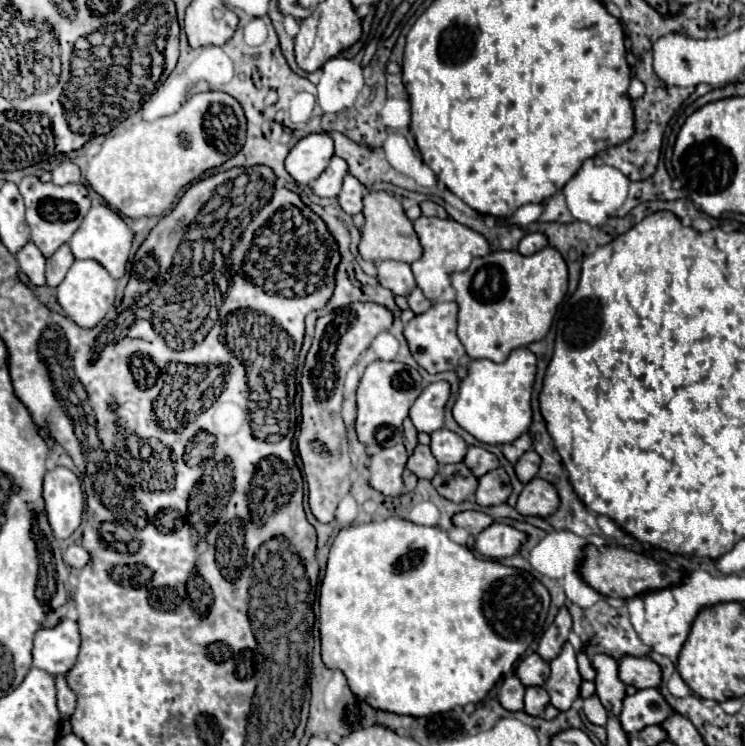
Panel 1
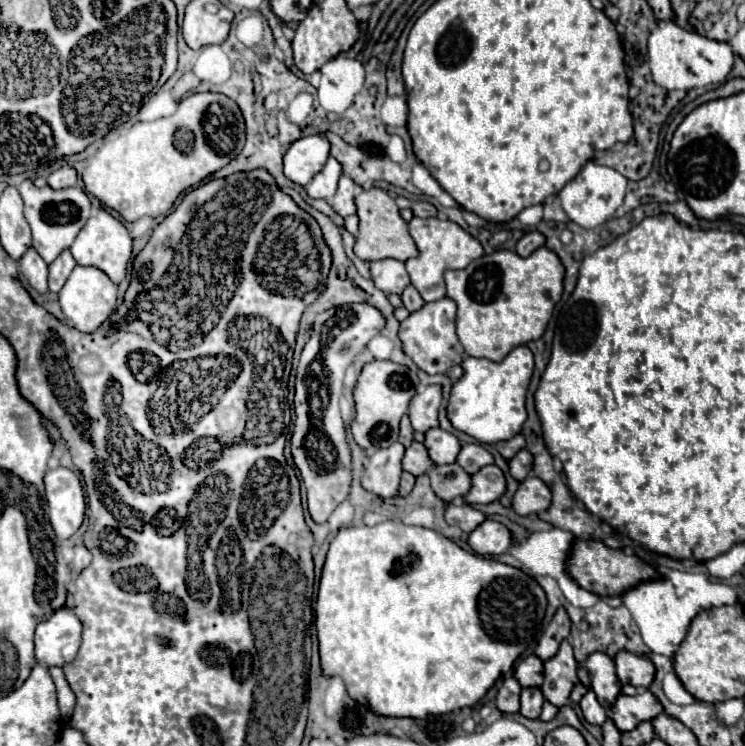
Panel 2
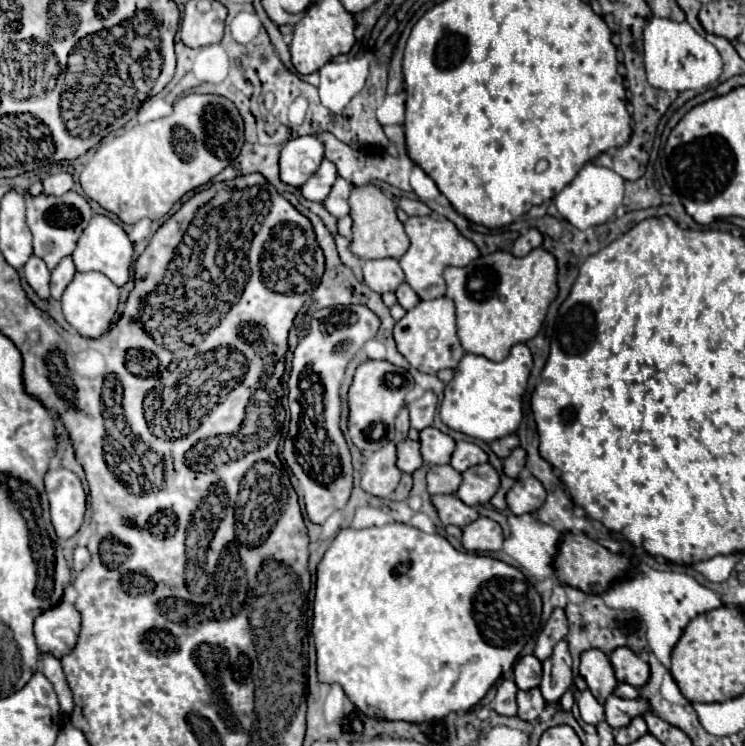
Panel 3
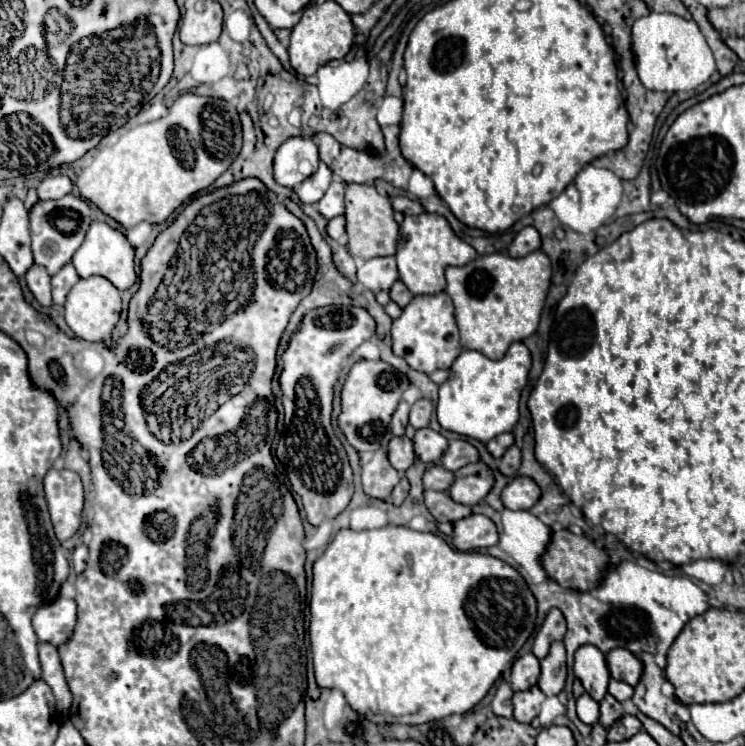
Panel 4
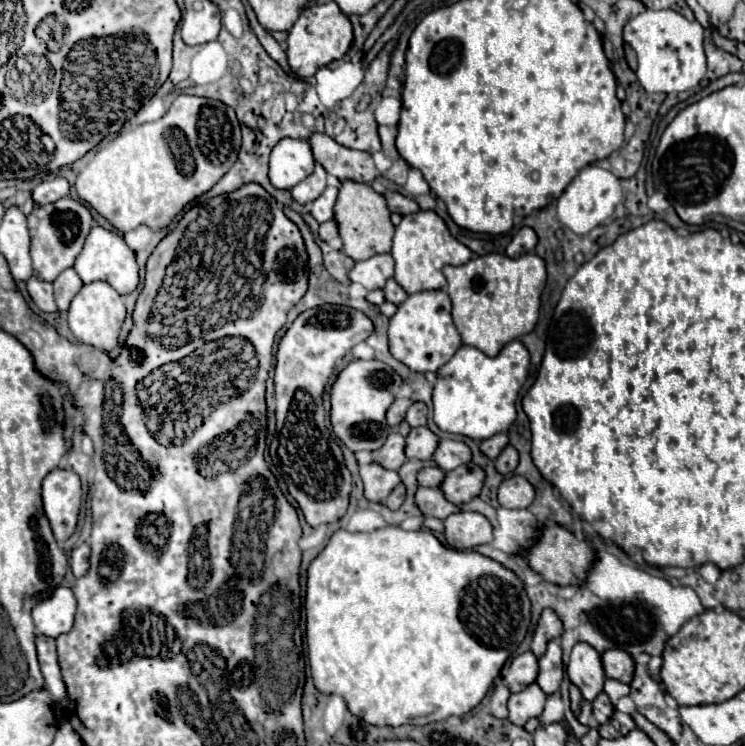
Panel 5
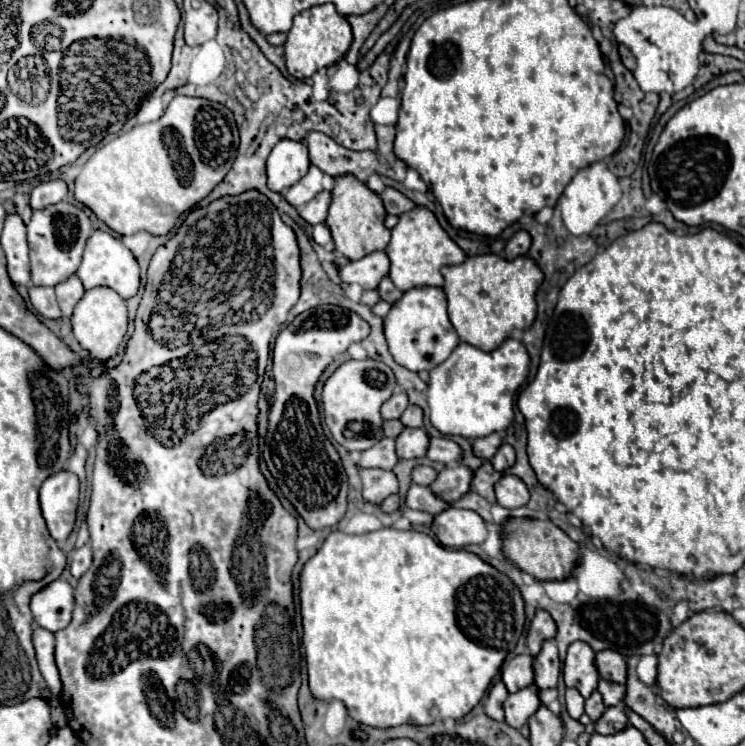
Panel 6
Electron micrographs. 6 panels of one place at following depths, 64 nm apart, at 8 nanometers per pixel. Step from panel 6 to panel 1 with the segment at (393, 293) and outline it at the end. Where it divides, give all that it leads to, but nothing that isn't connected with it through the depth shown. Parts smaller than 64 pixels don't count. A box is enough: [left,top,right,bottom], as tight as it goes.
[408,288,434,314]

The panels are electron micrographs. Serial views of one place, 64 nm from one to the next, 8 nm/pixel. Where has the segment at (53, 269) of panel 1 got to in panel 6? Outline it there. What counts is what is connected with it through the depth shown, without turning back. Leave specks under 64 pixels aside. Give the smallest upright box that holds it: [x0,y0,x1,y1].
[54,274,84,316]

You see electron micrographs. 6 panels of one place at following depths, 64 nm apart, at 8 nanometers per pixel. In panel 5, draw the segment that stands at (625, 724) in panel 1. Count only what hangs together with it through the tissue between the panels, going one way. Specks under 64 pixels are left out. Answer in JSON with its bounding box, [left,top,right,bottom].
[592,692,614,724]

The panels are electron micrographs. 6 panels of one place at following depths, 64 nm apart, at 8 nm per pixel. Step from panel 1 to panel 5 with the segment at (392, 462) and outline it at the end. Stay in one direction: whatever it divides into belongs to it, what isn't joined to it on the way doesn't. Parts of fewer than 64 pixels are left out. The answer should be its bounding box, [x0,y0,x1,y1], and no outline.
[360,462,400,502]

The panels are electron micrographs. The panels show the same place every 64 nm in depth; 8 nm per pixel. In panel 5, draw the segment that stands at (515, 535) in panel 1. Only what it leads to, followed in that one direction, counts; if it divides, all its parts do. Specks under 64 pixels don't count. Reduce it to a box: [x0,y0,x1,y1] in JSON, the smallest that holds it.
[444,512,492,550]

